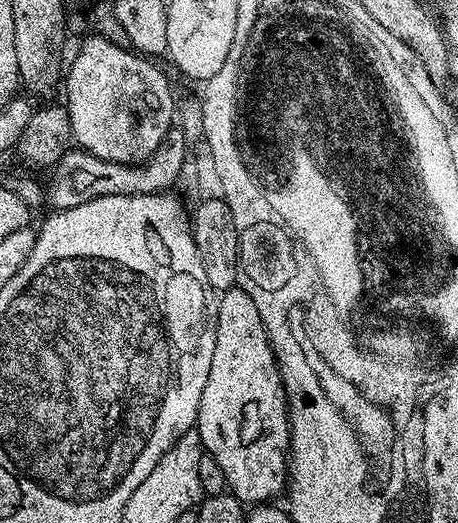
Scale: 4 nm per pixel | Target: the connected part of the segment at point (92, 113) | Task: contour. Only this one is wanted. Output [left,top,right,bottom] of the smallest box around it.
[63,36,175,166]

